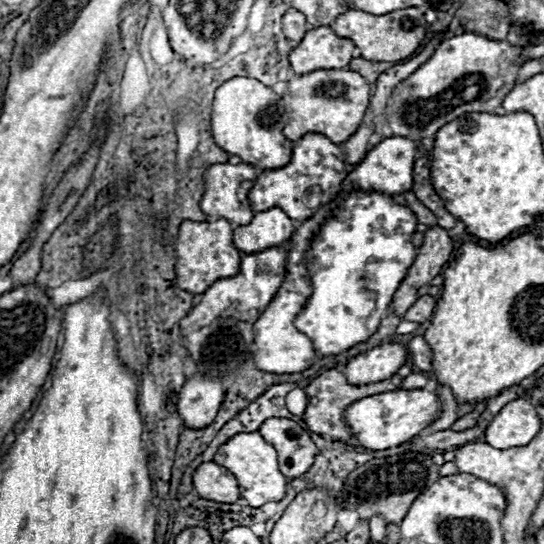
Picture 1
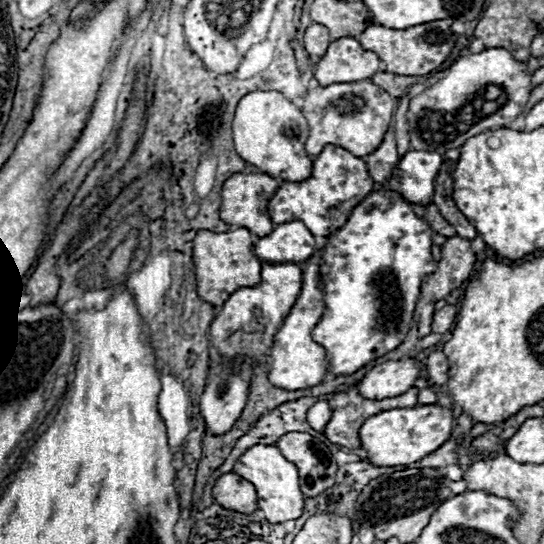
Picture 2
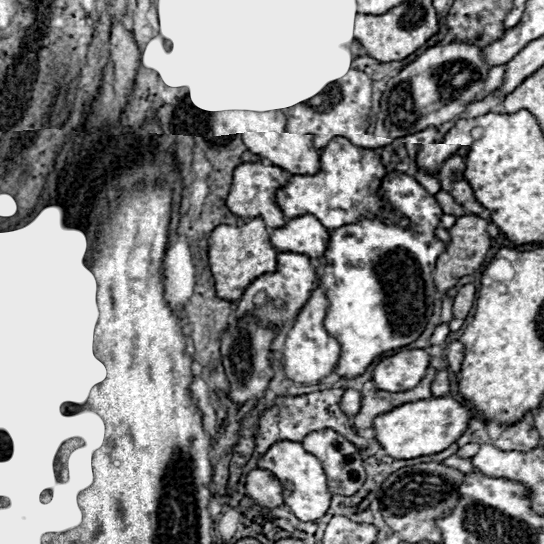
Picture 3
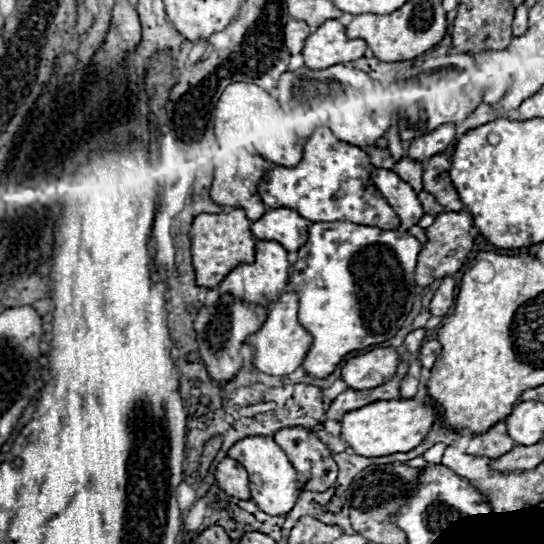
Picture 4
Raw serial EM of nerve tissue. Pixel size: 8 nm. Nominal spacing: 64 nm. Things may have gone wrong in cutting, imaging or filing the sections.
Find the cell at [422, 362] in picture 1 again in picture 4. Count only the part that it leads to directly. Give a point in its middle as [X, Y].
[430, 351]

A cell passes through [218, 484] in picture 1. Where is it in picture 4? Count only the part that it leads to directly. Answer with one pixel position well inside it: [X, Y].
[232, 478]

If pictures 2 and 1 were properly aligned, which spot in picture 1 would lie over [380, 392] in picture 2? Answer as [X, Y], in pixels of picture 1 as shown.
[359, 379]

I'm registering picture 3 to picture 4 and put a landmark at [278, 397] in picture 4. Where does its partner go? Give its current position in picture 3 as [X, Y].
[304, 406]

